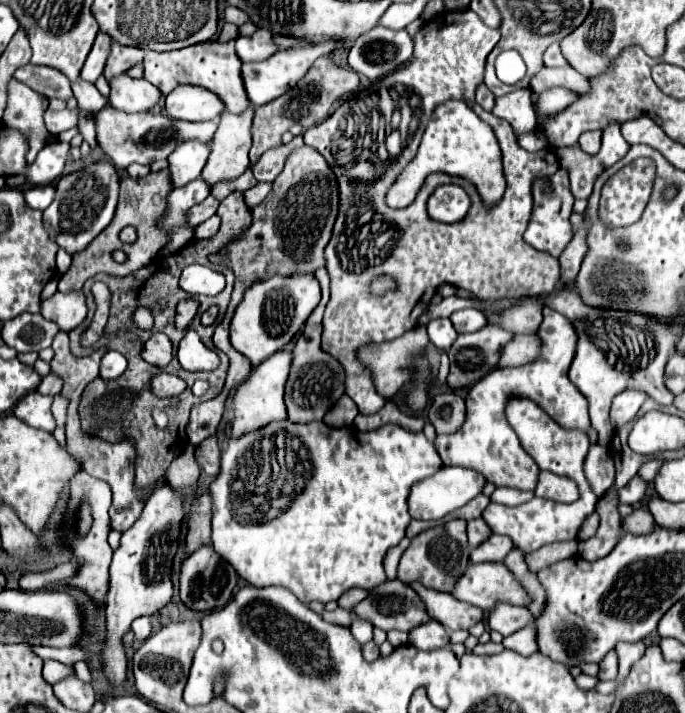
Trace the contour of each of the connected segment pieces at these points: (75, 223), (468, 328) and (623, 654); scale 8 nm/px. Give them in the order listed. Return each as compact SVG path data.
M101 162L59 178L55 188L55 200L43 212L43 222L49 230L49 236L69 254L75 254L87 248L87 244L113 220L119 196L119 176L113 164Z
M469 308L469 310L457 310L451 314L451 322L459 334L477 332L487 324L487 316L481 310Z
M619 642L615 646L615 652L619 656L619 682L621 678L625 678L625 674L629 674L629 668L641 658L641 654L645 652L645 644L643 642L635 642L635 644L629 644L629 642Z

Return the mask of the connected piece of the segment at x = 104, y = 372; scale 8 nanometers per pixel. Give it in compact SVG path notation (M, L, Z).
M109 350L103 360L101 360L101 378L117 378L125 372L127 364L125 364L125 356L121 352Z

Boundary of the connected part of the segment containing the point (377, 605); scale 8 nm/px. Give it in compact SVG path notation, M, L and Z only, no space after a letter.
M385 580L383 584L379 584L373 590L369 590L369 596L363 598L353 608L353 614L357 618L361 618L361 620L371 622L375 628L381 628L385 632L389 632L389 630L409 632L411 626L419 626L421 622L429 620L429 616L425 612L425 606L423 606L421 598L417 596L417 592L413 588L409 588L407 584L403 584L401 580Z

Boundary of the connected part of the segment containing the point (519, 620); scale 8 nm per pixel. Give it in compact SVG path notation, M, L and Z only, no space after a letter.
M497 602L497 606L489 612L489 628L509 636L523 626L533 622L533 614L523 606L513 606L507 602Z

